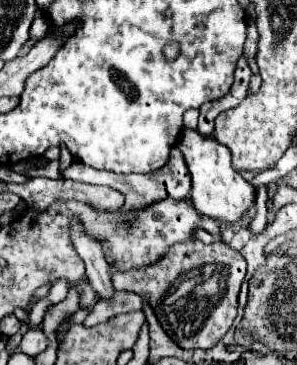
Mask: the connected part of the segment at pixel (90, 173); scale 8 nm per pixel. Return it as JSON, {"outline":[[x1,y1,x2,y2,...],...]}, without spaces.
{"outline":[[173,150,169,162,151,174,127,174,127,176,123,176,123,174,105,172,105,170,97,170,97,168,73,162,65,170,65,178,85,182,85,184,103,184,103,186,109,186,109,188,121,192,125,196,125,204,123,204,121,212,139,212,139,210,143,210,159,200,165,200,165,198,185,200,189,196,189,190,191,190,191,176,187,176,187,166,185,166,183,154,179,150]]}

